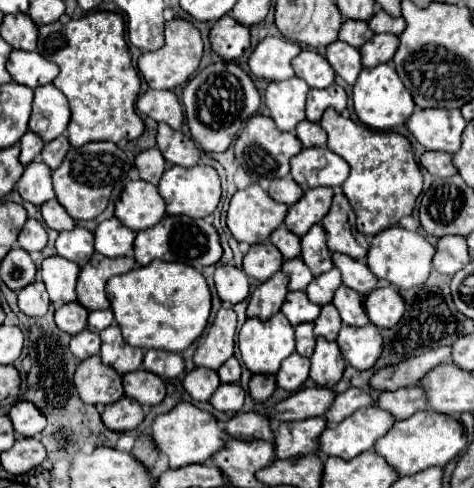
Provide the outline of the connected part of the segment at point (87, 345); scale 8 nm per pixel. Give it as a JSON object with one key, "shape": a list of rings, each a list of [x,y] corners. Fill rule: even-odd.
{"shape":[[[83,330],[71,338],[71,352],[75,358],[87,360],[87,358],[99,354],[99,344],[101,344],[99,334]]]}

